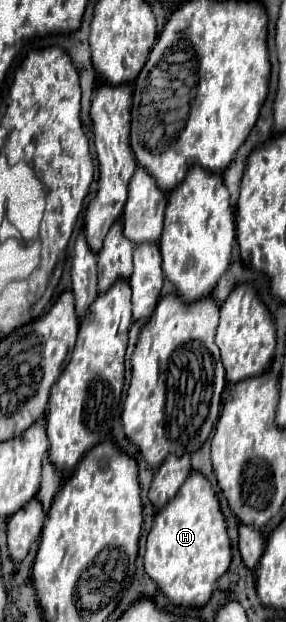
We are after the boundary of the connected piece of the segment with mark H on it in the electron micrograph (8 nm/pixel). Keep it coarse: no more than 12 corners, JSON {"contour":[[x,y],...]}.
{"contour":[[192,472],[154,518],[146,574],[204,606],[232,560],[212,484]]}

